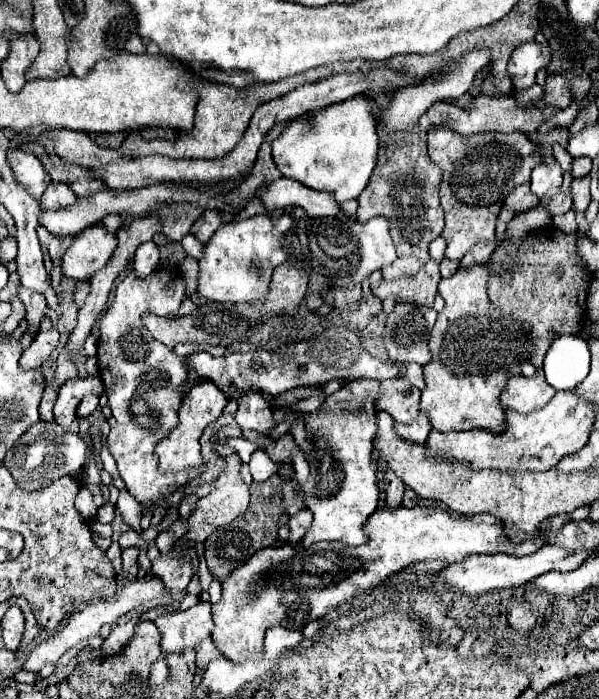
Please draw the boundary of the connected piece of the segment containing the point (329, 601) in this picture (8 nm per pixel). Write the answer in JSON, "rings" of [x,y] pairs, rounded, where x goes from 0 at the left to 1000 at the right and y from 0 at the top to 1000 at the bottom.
{"rings":[[[666,725],[659,731],[649,728],[629,728],[616,748],[609,748],[613,777],[606,783],[579,783],[573,777],[529,777],[516,785],[496,788],[482,780],[469,783],[446,783],[429,788],[409,808],[386,817],[386,823],[369,831],[372,851],[366,863],[356,866],[356,888],[359,897],[352,903],[352,911],[359,917],[359,926],[386,946],[409,946],[416,940],[426,940],[439,931],[439,908],[449,897],[469,894],[482,900],[503,903],[513,891],[529,888],[533,883],[546,880],[549,871],[576,863],[579,857],[593,854],[603,845],[613,845],[619,840],[629,840],[639,828],[649,823],[669,817],[673,811],[696,805],[696,803],[750,803],[766,805],[783,794],[793,791],[833,791],[843,783],[843,765],[836,760],[836,745],[820,737],[793,737],[793,740],[770,740],[756,742],[746,731],[733,725]]]}

